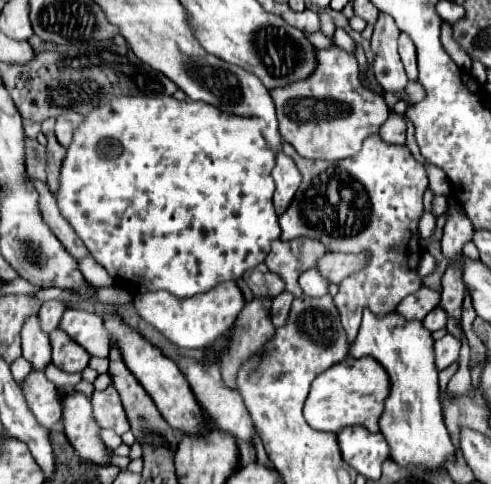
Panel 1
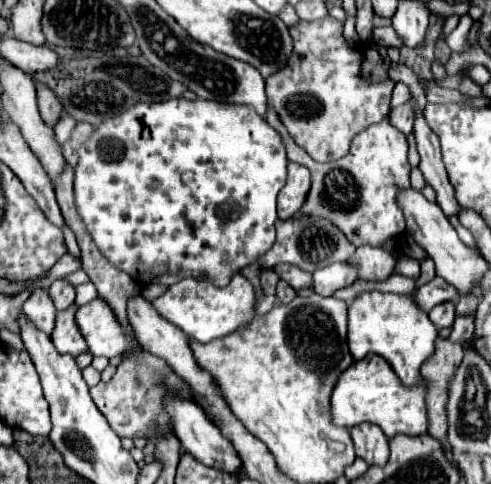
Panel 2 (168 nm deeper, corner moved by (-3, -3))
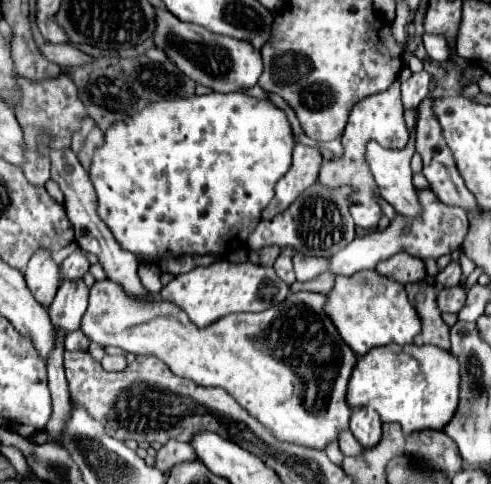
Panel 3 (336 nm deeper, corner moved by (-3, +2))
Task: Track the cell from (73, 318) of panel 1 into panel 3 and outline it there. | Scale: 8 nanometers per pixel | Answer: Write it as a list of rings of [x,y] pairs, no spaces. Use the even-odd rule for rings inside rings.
[[[102,280],[90,288],[90,304],[80,330],[100,346],[118,346],[132,354],[160,356],[174,374],[190,378],[200,386],[224,388],[250,416],[256,416],[276,440],[326,450],[330,442],[338,442],[340,434],[348,430],[350,408],[346,404],[346,384],[356,364],[356,354],[336,332],[330,316],[324,312],[324,304],[324,294],[298,292],[290,294],[284,304],[276,304],[260,314],[232,314],[208,328],[198,328],[174,304],[164,300],[138,302],[124,294],[120,284]]]

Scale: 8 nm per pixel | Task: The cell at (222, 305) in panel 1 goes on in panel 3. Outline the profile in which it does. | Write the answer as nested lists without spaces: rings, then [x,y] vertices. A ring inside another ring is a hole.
[[[218,260],[210,266],[196,266],[190,272],[174,276],[174,280],[162,288],[160,298],[180,306],[180,310],[184,310],[196,326],[204,328],[226,314],[262,312],[274,304],[284,302],[286,294],[288,286],[276,276],[274,268],[264,268],[252,262],[234,264],[228,260]]]

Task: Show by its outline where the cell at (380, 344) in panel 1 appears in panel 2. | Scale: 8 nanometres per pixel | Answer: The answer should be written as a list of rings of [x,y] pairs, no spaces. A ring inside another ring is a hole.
[[[364,291],[348,305],[348,347],[352,357],[358,361],[366,353],[382,355],[404,385],[420,381],[420,365],[434,353],[434,341],[438,329],[428,319],[428,313],[414,303],[412,295]]]

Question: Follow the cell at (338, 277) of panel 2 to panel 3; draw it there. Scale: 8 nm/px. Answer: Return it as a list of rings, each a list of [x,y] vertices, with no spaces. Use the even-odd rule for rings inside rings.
[[[422,190],[418,192],[424,216],[418,218],[406,218],[406,216],[396,216],[394,222],[390,222],[390,226],[386,230],[372,230],[364,236],[356,236],[348,246],[344,246],[336,256],[330,258],[328,264],[328,272],[336,278],[336,276],[352,276],[360,270],[372,270],[376,266],[376,262],[386,260],[398,252],[410,252],[412,256],[418,258],[440,258],[444,254],[452,254],[466,238],[470,222],[468,216],[462,208],[452,208],[442,204],[430,190]]]

